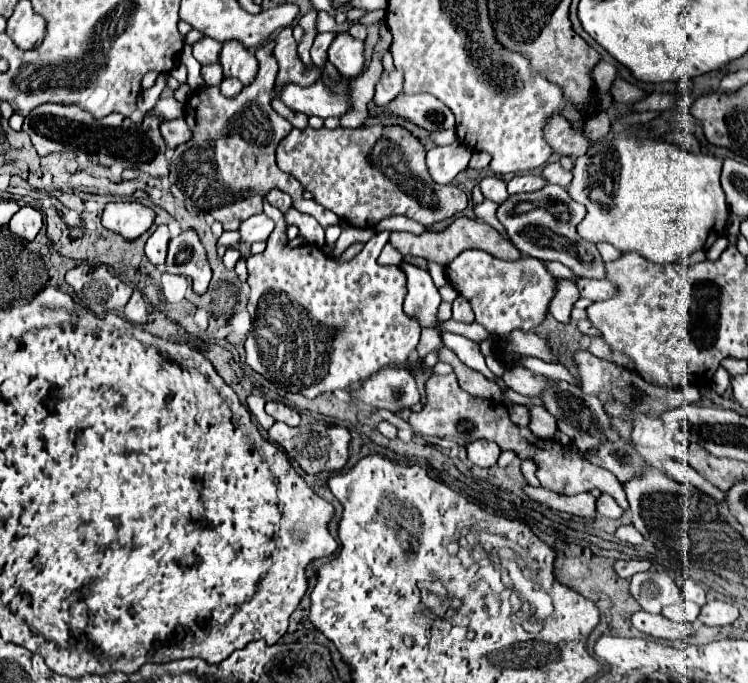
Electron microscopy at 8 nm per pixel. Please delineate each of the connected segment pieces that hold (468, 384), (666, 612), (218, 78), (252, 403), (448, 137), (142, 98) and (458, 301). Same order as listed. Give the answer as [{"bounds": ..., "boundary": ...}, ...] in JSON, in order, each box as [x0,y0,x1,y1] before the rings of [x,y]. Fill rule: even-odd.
[{"bounds":[438,347,502,401],"boundary":[[[440,347],[438,351],[438,359],[452,365],[454,373],[458,375],[458,383],[464,391],[468,391],[470,395],[476,395],[476,397],[484,397],[484,399],[492,399],[492,401],[498,401],[502,397],[502,391],[498,389],[498,385],[490,379],[486,379],[482,373],[466,367],[450,349],[446,347]]]},{"bounds":[662,601,700,623],"boundary":[[[684,601],[684,603],[662,609],[662,615],[676,623],[694,623],[698,619],[698,613],[700,613],[700,607],[692,601]]]},{"bounds":[202,63,224,85],"boundary":[[[214,63],[214,65],[204,65],[202,67],[202,79],[206,85],[220,85],[224,75],[222,75],[222,67],[220,63]]]},{"bounds":[246,395,274,429],"boundary":[[[248,395],[248,399],[246,399],[246,407],[248,407],[248,411],[252,413],[252,417],[264,427],[264,429],[268,429],[272,423],[274,423],[274,419],[264,411],[264,399],[262,397],[258,397],[258,395]]]},{"bounds":[430,128,457,146],"boundary":[[[453,128],[453,129],[446,129],[442,131],[432,132],[430,134],[430,139],[437,146],[445,146],[452,144],[453,142],[457,141],[456,130]]]},{"bounds":[137,74,166,114],"boundary":[[[159,74],[156,83],[153,87],[142,90],[137,99],[137,108],[142,113],[145,114],[147,111],[152,109],[158,99],[160,94],[166,86],[166,74]]]},{"bounds":[452,295,474,323],"boundary":[[[460,295],[452,303],[452,319],[462,321],[462,323],[472,323],[474,321],[474,313],[470,309],[470,303],[466,299],[462,299]]]}]

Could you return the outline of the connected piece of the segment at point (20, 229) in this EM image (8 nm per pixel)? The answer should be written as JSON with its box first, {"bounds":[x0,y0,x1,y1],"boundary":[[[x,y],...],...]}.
{"bounds":[10,205,42,241],"boundary":[[[28,205],[22,207],[18,213],[14,213],[14,217],[10,219],[10,231],[22,239],[32,241],[40,229],[42,229],[42,215],[40,211]]]}

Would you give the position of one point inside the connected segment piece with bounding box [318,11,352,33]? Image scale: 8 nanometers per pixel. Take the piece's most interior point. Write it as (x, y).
(325, 23)

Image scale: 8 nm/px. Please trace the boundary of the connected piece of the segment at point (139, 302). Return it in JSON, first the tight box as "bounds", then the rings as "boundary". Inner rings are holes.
{"bounds":[124,289,148,325],"boundary":[[[134,289],[130,303],[124,307],[124,317],[134,325],[144,325],[148,321],[148,307],[138,289]]]}

